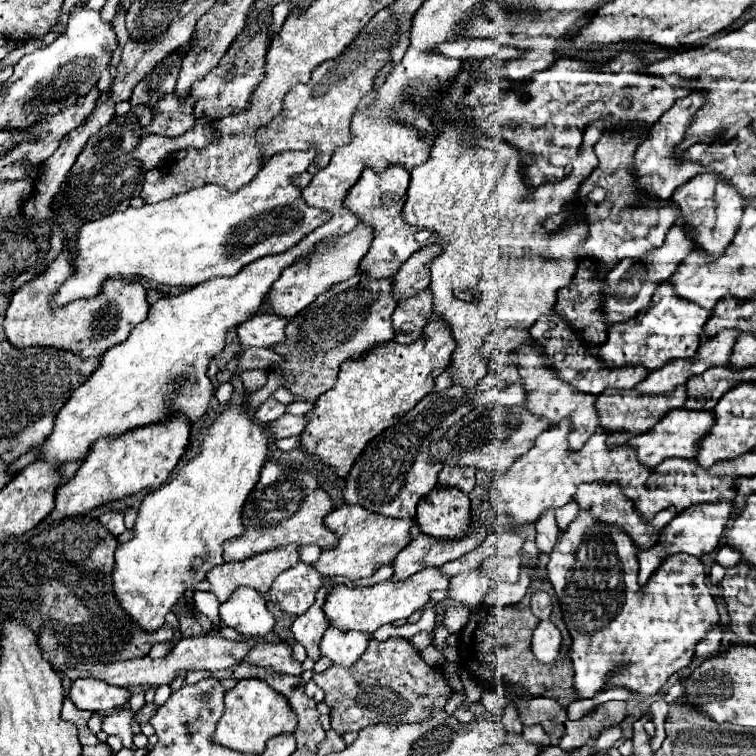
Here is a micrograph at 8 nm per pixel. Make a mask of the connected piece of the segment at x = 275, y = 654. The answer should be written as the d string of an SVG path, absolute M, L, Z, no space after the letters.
M278 642L278 644L258 644L252 648L252 652L248 652L248 656L244 658L248 664L256 664L256 666L270 666L276 672L282 674L302 674L302 664L298 660L294 660L292 656L292 646L288 642Z

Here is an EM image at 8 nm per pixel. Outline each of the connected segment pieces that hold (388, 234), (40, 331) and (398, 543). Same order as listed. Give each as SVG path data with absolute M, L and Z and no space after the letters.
M390 164L390 168L384 168L382 172L374 172L372 168L366 168L362 172L362 176L358 178L358 182L348 190L348 196L346 196L346 206L364 222L368 222L372 228L374 228L374 240L372 240L372 246L368 250L368 254L362 258L362 272L368 274L370 278L390 278L398 272L400 264L406 262L408 256L412 256L416 250L420 250L422 246L430 244L430 240L426 242L416 242L414 240L414 234L418 232L418 228L406 224L404 216L402 216L402 208L406 204L406 190L408 190L408 184L410 184L410 172L400 166L400 164Z
M64 242L64 250L58 254L58 258L38 278L32 278L12 294L4 320L4 332L10 344L18 348L56 346L78 352L80 356L98 356L100 352L124 342L132 328L146 320L148 304L144 286L138 282L124 282L120 278L106 280L106 284L102 284L102 292L90 300L74 300L62 308L52 308L50 300L54 292L58 292L60 284L70 276L72 254Z
M342 504L326 516L326 526L338 534L338 544L330 550L322 550L320 558L312 564L322 576L344 576L350 580L368 578L382 566L392 566L394 558L412 540L410 528L416 520L394 520L378 516L376 512L366 512L362 506Z

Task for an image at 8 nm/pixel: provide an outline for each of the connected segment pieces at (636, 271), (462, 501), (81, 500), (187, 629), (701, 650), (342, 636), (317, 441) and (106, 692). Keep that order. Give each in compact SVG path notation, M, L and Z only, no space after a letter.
M678 220L674 224L674 228L668 230L666 240L660 248L656 248L654 252L648 252L642 260L622 260L622 264L616 264L606 274L606 288L604 288L606 296L604 296L604 302L602 302L602 310L606 314L606 324L608 326L636 316L642 308L646 308L650 304L650 298L652 298L656 286L660 282L668 280L674 274L674 268L678 268L678 264L694 248L694 244L690 244L690 240L686 240L686 232L688 232L688 228L682 224L682 220Z
M438 486L418 504L418 528L434 538L462 538L470 526L470 498L448 486Z
M182 414L168 416L158 424L146 424L142 428L134 428L124 432L122 436L104 436L90 448L80 470L56 490L56 508L44 520L44 524L58 522L62 518L70 518L92 510L108 500L118 500L128 494L136 494L140 490L150 490L162 486L172 470L176 468L180 456L190 438L190 422Z
M174 604L172 612L176 614L176 618L180 622L180 634L182 634L182 638L206 636L206 634L210 634L214 630L212 622L200 610L196 610L194 604L190 604L190 606L178 606L178 604Z
M720 628L712 630L712 632L710 632L710 634L696 646L696 656L710 656L712 652L718 650L720 640L722 640L722 632L720 632Z
M328 626L320 642L320 652L334 664L352 666L364 654L366 646L368 636L362 636L362 632L338 632L338 628Z
M432 316L422 330L422 340L416 340L414 344L394 344L394 340L390 340L374 346L374 350L362 354L362 358L346 360L340 366L334 388L324 392L318 398L316 408L306 414L308 426L300 436L302 448L316 454L324 464L334 466L338 476L348 476L364 446L382 430L394 426L432 392L434 380L450 366L452 352L454 338L450 336L450 328Z
M94 678L74 680L68 692L68 700L72 700L76 708L90 710L90 712L104 712L104 710L118 708L126 704L128 698L130 698L130 692L126 688L110 686Z

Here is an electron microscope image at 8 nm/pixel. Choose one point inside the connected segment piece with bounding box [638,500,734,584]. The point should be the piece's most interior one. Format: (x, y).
(697, 530)

